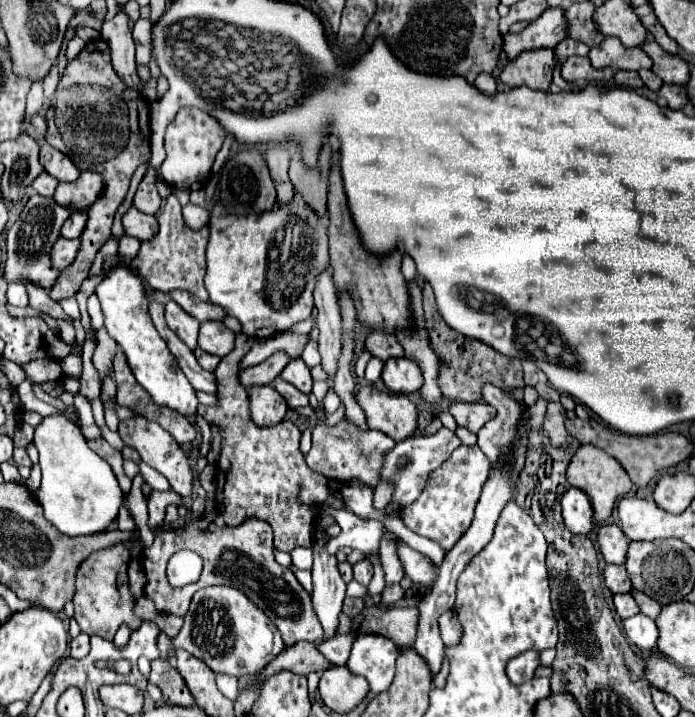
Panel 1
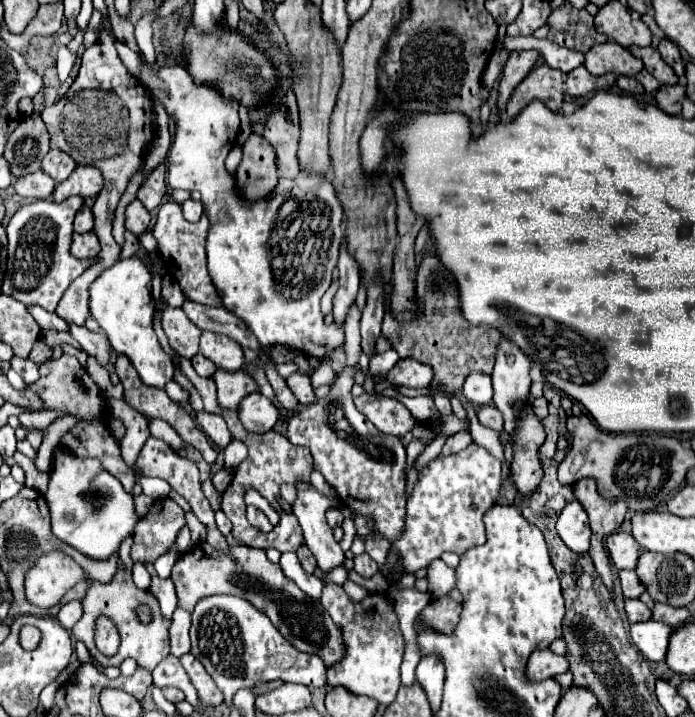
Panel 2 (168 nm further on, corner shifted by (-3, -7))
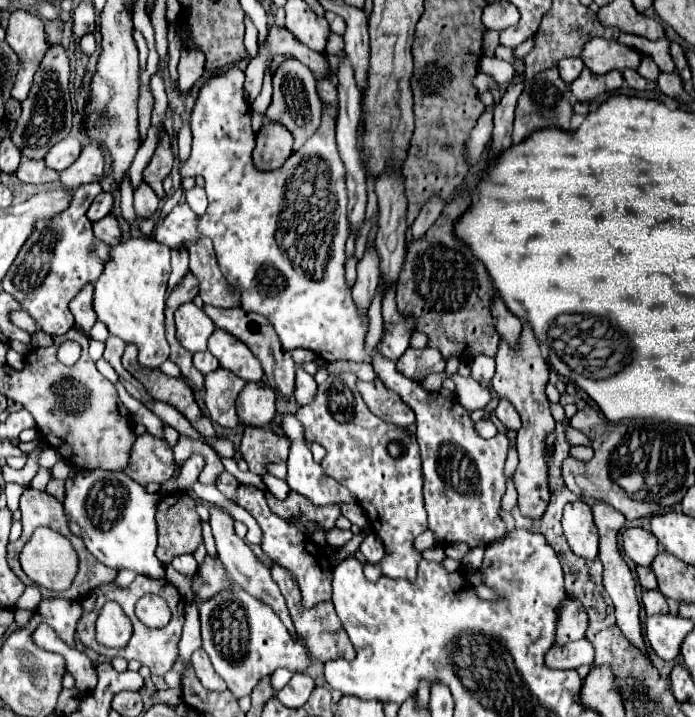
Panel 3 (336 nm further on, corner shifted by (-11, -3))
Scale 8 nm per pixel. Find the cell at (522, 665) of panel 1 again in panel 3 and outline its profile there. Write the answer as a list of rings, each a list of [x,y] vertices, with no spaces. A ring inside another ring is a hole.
[[[588,638],[564,644],[564,646],[552,646],[546,654],[546,666],[550,668],[578,668],[582,664],[592,666],[592,658],[594,658],[594,646],[592,642],[588,642]]]

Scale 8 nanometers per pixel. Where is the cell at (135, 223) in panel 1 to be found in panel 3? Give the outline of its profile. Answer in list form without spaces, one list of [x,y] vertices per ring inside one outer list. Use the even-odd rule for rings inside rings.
[[[142,182],[134,190],[134,210],[136,210],[138,218],[152,218],[158,210],[158,204],[160,204],[158,196],[146,182]]]

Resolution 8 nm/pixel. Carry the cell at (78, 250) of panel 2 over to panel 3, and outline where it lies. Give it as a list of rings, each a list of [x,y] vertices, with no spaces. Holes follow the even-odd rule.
[[[114,214],[110,216],[104,216],[102,220],[94,222],[94,234],[96,238],[100,238],[104,244],[108,246],[116,246],[122,238],[122,228],[120,228],[120,222]]]

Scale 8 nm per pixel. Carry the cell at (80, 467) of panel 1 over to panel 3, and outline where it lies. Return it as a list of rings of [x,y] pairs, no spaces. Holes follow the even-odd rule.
[[[84,470],[70,472],[66,480],[66,500],[64,512],[68,516],[70,530],[78,534],[90,554],[94,554],[102,564],[114,570],[134,570],[136,574],[148,578],[164,578],[166,566],[156,558],[156,506],[160,502],[158,494],[146,492],[144,486],[120,472],[120,492],[110,492],[110,480],[102,476],[86,476]]]

